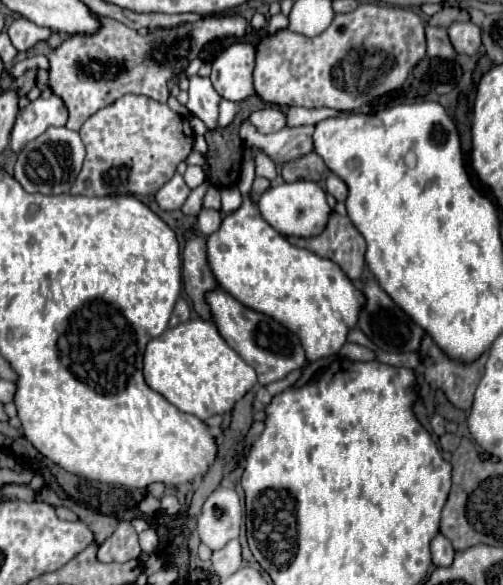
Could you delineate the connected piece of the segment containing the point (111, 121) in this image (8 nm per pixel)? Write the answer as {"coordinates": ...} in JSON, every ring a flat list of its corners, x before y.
{"coordinates":[[123,95,115,103,97,111,83,123,79,135,87,147,87,157,77,181,71,187,71,195,97,195,97,197,157,193,163,187,163,183,167,183,171,175,175,175,177,165,187,159,187,155,193,149,193,137,195,137,189,121,179,113,171,111,167,103,159,103,141,95]]}

